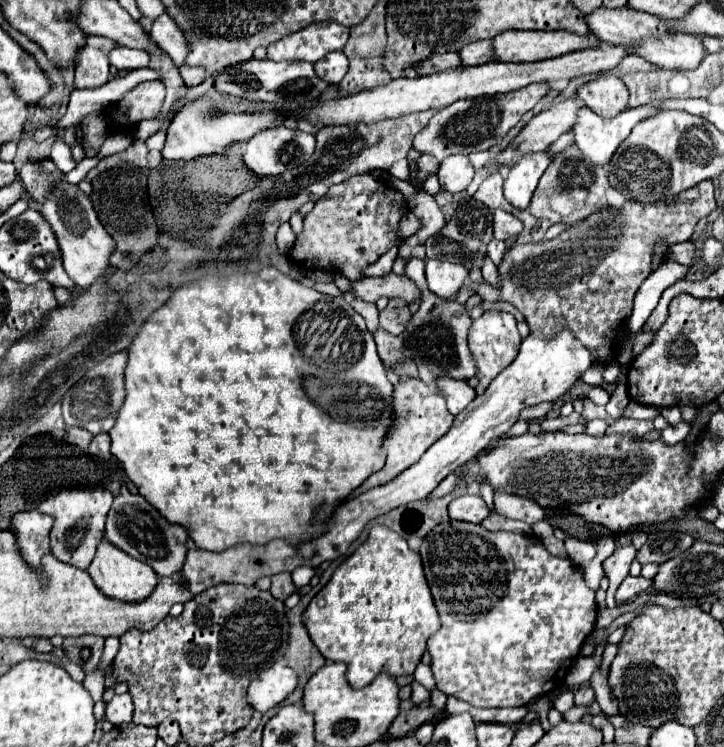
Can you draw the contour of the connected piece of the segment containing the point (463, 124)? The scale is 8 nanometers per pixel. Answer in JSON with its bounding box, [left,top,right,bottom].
[415,82,551,160]

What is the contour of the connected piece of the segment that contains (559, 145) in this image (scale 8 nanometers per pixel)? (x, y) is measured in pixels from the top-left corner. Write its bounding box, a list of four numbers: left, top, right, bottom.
[547,131,575,155]

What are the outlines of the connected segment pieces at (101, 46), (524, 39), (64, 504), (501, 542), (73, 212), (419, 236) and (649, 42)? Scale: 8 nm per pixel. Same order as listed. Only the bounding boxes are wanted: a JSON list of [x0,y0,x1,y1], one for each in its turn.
[[75,36,117,88],[493,30,597,62],[37,486,113,570],[419,522,597,708],[19,160,115,288],[399,182,445,258],[585,6,707,70]]

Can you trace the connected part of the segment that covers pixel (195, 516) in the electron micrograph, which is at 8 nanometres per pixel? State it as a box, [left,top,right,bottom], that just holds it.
[109,266,393,552]

